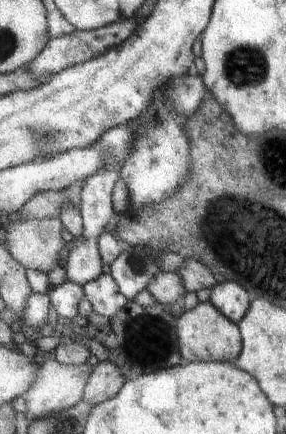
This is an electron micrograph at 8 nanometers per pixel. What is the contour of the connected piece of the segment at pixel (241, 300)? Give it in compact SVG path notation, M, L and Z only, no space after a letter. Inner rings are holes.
M228 280L228 282L217 284L212 290L210 302L214 303L227 317L238 324L245 319L254 296L250 298L250 292L242 284Z

